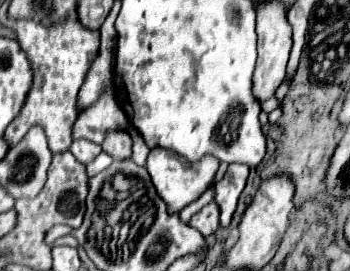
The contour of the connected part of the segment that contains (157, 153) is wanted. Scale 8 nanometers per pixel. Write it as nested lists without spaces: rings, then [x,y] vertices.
[[[154,147],[148,155],[146,161],[146,169],[152,177],[152,183],[158,191],[158,195],[162,195],[162,199],[166,201],[166,205],[170,207],[170,211],[180,211],[184,205],[192,203],[194,199],[198,199],[202,195],[202,191],[212,183],[212,177],[218,169],[218,159],[214,155],[204,155],[200,161],[196,163],[188,163],[182,157],[174,155],[174,151],[170,149],[162,149],[162,147]]]

